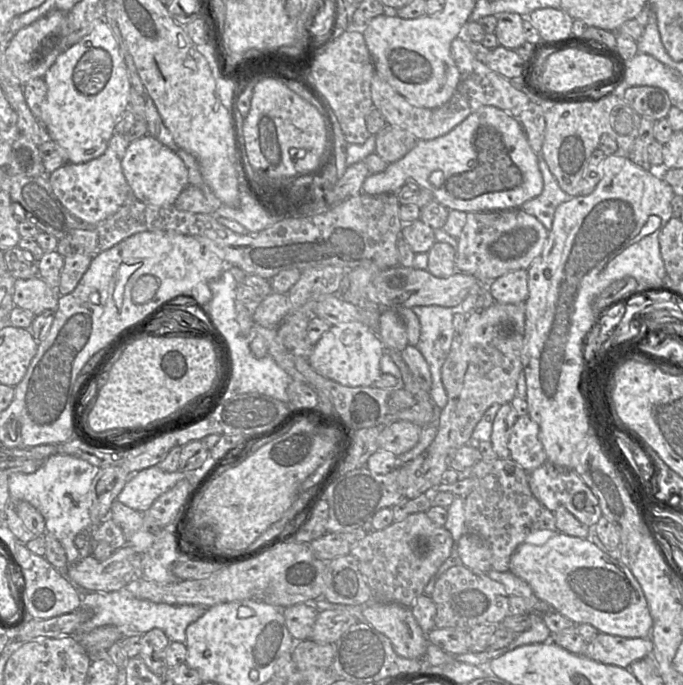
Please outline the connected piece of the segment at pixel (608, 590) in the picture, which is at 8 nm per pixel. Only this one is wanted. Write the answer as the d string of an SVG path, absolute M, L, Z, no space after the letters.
M555 531L554 536L543 545L524 542L511 556L509 571L527 582L539 600L575 624L589 624L599 633L624 638L650 637L653 619L639 582L626 565L613 559L587 539Z

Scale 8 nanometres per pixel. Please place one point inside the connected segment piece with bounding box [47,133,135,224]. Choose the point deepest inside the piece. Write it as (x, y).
(93, 191)

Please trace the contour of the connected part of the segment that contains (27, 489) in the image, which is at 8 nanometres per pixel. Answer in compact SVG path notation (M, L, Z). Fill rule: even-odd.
M53 454L34 473L10 475L5 525L19 542L26 544L33 539L35 535L25 527L16 512L18 502L29 502L43 515L46 531L55 536L64 547L68 563L76 563L81 558L74 539L82 530L91 528L91 484L96 473L97 467L84 459L66 454Z

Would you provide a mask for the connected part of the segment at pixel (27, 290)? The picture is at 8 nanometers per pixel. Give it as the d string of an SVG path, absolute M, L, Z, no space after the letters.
M41 277L16 279L14 283L14 306L29 310L34 315L46 310L55 310L60 295Z

